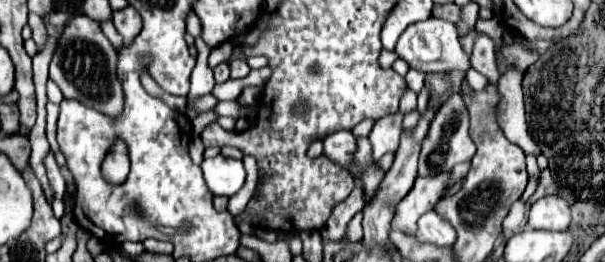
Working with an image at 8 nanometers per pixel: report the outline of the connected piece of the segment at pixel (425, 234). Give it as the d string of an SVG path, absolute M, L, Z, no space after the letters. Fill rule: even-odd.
M434 210L424 214L418 220L418 232L416 232L418 242L430 242L430 244L442 244L442 242L454 242L456 240L456 230L448 220L444 220L440 214Z

